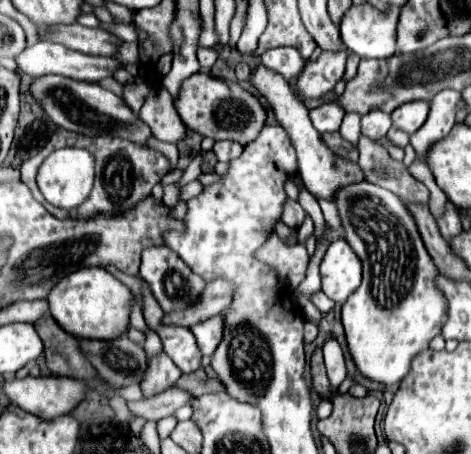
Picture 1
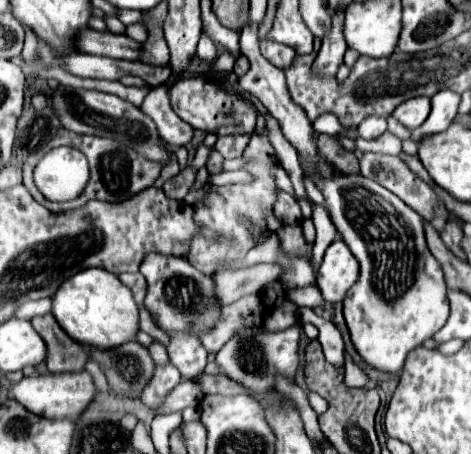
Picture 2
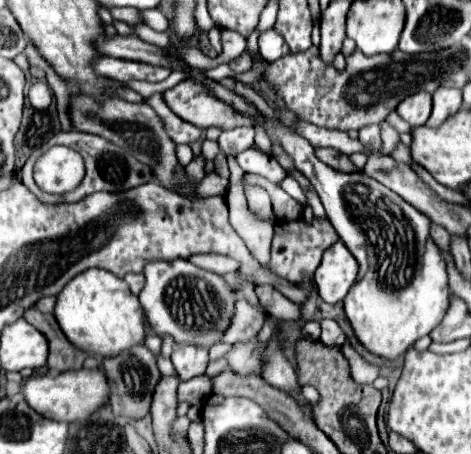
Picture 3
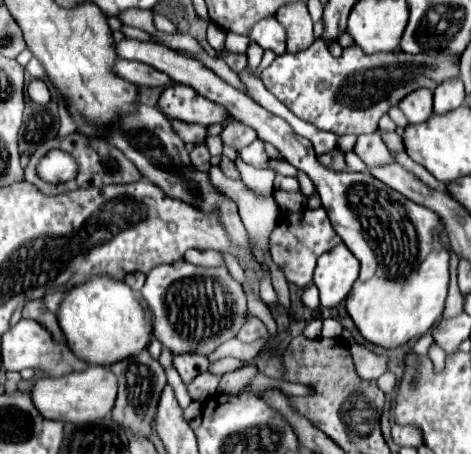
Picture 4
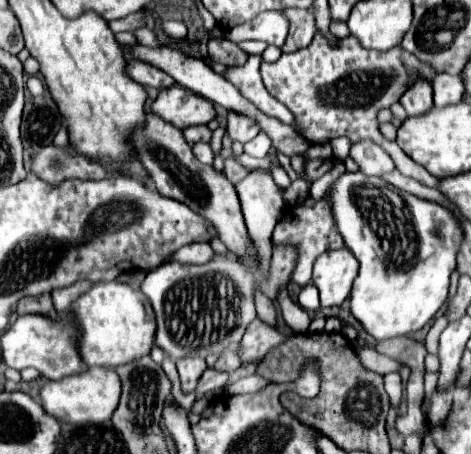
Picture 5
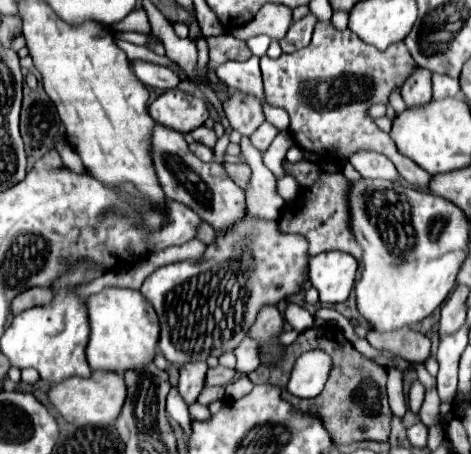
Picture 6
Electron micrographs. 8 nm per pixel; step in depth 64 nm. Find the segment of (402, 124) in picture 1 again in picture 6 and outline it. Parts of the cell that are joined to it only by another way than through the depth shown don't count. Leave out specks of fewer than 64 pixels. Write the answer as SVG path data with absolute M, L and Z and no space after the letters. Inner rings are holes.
M416 68L414 74L406 80L402 86L402 98L408 108L430 104L432 100L432 84L430 84L430 72L426 68Z

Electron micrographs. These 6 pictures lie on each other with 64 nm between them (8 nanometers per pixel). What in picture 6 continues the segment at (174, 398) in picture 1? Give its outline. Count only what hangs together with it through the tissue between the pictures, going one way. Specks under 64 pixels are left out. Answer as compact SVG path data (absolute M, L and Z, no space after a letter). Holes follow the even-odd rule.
M216 366L216 368L208 368L206 372L206 386L226 386L234 376L234 370L224 368L224 366Z

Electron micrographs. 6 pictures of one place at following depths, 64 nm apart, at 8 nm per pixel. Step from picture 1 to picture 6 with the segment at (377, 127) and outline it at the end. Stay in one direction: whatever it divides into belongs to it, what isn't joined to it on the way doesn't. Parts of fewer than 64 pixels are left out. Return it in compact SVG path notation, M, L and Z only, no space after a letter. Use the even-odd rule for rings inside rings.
M354 152L350 156L352 166L360 172L362 178L384 178L394 182L398 178L398 172L394 168L394 164L380 152Z

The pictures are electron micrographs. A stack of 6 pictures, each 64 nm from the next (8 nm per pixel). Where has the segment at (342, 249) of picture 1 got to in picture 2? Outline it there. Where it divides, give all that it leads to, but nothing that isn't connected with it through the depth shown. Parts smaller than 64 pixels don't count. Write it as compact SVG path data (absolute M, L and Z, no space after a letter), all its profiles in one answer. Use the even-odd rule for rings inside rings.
M334 240L318 270L318 288L328 302L342 302L346 292L358 280L358 260L352 256L344 240Z

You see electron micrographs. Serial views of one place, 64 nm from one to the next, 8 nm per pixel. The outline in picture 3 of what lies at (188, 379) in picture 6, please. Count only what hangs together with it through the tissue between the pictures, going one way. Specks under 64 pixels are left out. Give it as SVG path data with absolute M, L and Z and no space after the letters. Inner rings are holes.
M178 344L172 352L172 364L180 376L180 380L190 380L202 376L208 364L208 350L196 346L182 346Z

